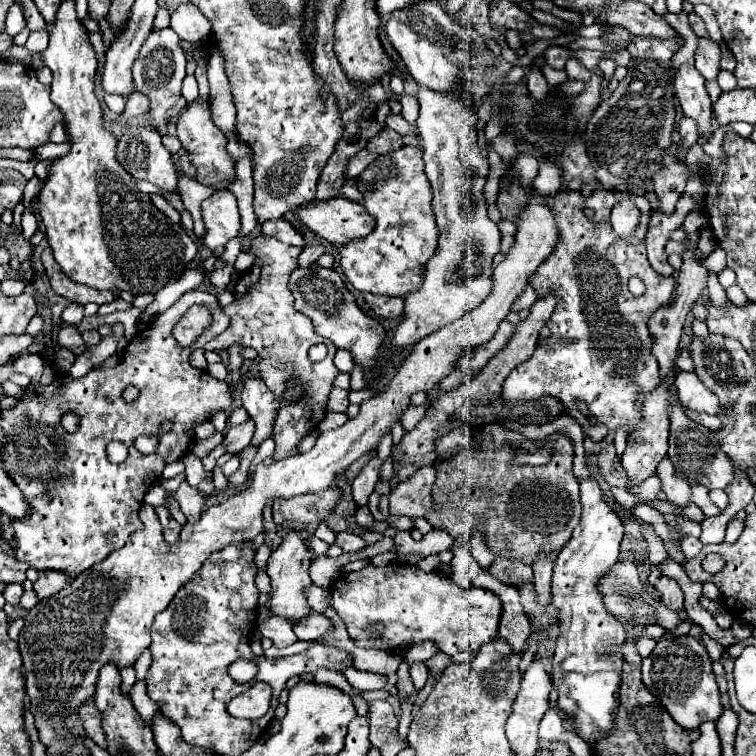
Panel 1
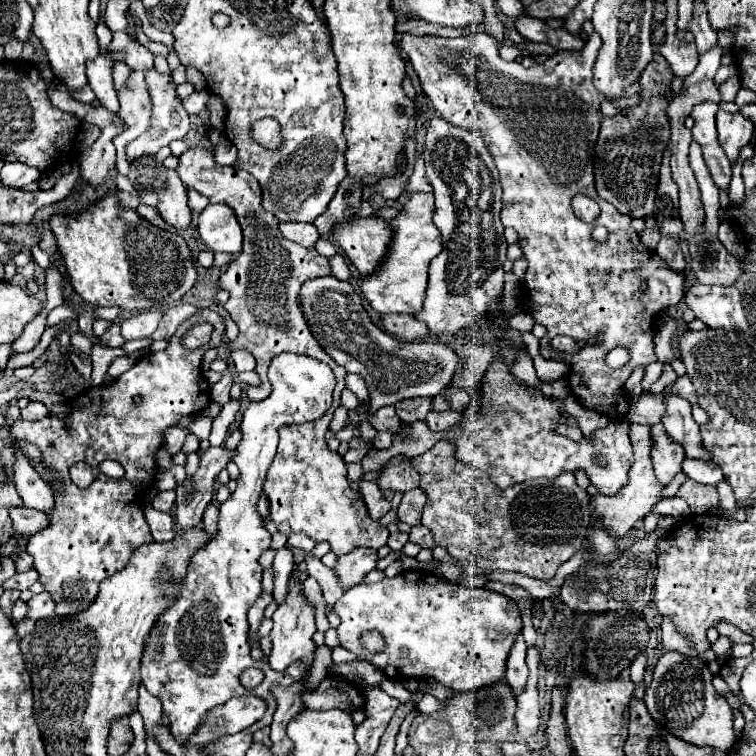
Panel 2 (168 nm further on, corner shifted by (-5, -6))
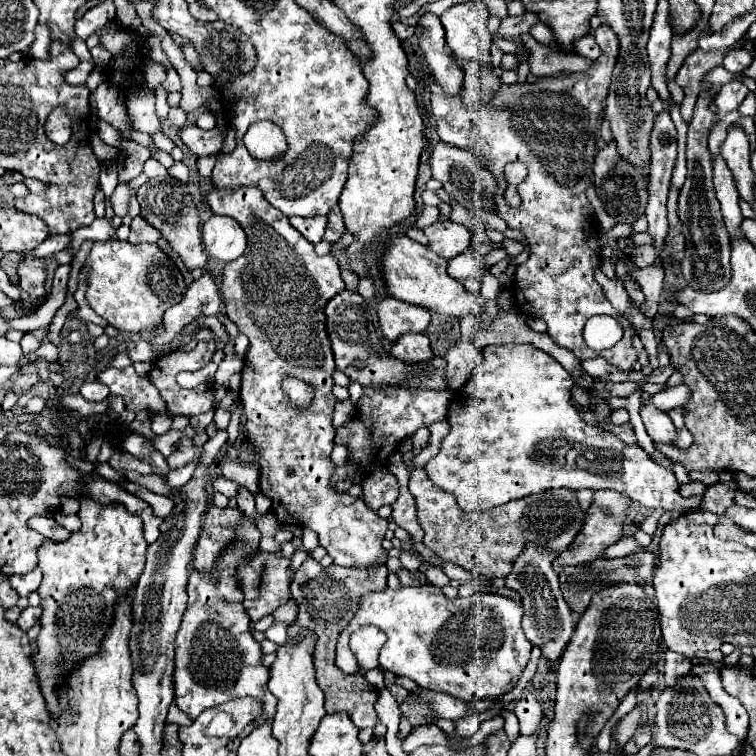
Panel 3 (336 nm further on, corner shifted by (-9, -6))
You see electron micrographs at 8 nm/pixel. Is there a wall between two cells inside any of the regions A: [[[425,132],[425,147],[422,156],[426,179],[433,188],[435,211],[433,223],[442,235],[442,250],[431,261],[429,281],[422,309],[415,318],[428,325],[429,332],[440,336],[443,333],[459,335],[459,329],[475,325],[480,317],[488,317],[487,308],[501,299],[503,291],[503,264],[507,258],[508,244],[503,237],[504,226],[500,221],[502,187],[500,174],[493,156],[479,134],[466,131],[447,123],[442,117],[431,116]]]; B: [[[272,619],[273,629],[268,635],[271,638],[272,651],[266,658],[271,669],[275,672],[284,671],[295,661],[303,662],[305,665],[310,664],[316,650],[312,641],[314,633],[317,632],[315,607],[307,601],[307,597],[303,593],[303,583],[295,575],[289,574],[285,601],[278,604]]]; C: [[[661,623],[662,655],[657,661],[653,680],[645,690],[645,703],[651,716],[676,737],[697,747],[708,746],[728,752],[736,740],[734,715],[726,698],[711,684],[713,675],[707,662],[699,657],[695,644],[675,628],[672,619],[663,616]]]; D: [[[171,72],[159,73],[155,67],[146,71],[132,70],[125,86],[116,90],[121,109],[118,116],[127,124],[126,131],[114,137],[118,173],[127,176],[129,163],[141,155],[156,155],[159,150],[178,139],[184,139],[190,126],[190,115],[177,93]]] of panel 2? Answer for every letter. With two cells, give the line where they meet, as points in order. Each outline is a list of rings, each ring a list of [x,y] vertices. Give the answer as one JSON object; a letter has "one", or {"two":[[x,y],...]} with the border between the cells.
{"A":"one","B":"one","C":{"two":[[662,652],[678,650],[689,656],[697,656]]},"D":{"two":[[144,72],[151,113],[148,127],[125,148],[125,156],[129,162]]}}

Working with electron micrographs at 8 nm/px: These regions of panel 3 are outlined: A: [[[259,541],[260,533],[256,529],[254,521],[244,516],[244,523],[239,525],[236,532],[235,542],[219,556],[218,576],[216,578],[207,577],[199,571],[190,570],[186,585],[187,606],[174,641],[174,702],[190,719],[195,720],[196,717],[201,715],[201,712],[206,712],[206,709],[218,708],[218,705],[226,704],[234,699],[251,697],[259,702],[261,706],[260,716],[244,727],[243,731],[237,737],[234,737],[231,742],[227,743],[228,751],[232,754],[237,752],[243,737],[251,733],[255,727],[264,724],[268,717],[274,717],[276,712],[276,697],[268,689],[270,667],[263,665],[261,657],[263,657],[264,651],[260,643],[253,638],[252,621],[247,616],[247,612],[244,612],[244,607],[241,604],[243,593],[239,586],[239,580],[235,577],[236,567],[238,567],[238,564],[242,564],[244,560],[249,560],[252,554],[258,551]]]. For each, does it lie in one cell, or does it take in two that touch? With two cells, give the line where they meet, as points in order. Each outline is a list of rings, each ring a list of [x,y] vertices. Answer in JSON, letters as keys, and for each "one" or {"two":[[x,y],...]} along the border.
{"A":"one"}

